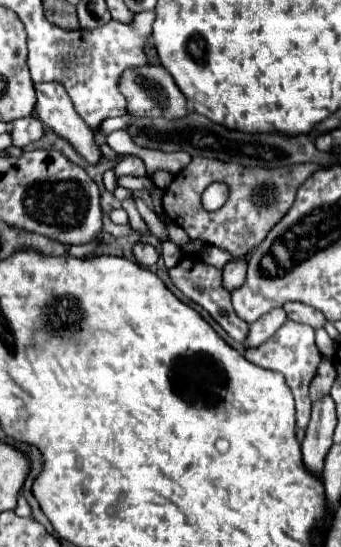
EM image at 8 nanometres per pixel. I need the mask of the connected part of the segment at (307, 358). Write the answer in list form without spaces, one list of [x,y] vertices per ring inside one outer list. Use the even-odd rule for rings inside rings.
[[[287,321],[267,343],[247,349],[245,357],[263,367],[263,369],[271,369],[271,371],[279,371],[285,375],[287,385],[293,391],[295,397],[295,407],[297,407],[297,427],[307,427],[309,419],[311,419],[311,399],[309,399],[309,383],[317,373],[317,367],[321,363],[321,353],[315,345],[315,335],[313,329],[309,325],[301,325],[295,321]]]

